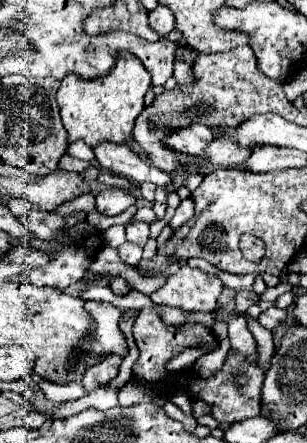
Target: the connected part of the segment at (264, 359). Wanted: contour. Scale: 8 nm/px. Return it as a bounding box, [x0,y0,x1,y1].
[243,312,275,370]

